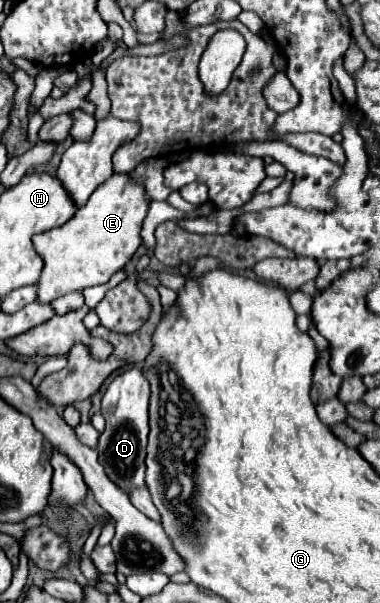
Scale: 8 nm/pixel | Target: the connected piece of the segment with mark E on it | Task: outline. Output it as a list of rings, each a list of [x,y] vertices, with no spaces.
[[[115,173],[93,191],[85,207],[81,207],[65,225],[37,233],[33,243],[45,263],[37,283],[37,301],[47,305],[65,293],[103,285],[113,273],[123,269],[141,245],[141,225],[151,201],[143,183],[129,179],[129,175]]]

